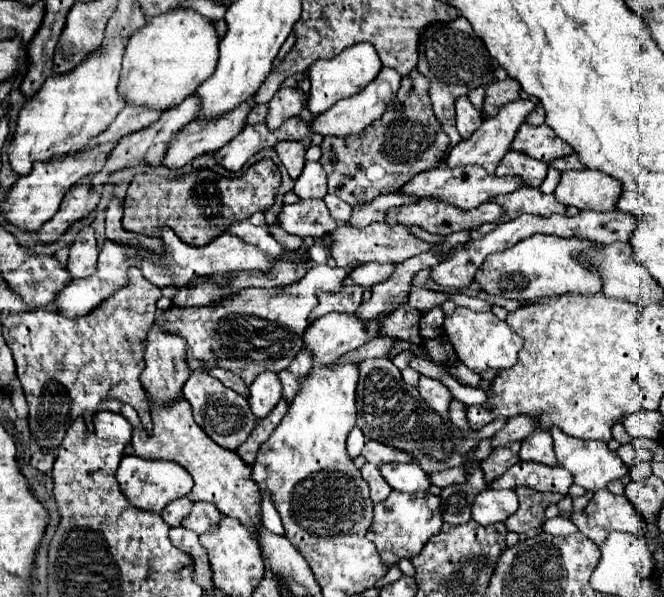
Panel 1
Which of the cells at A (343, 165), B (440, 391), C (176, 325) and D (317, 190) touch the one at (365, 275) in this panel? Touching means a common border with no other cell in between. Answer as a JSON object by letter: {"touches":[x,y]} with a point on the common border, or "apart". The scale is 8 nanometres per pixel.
{"A":"apart","B":"apart","C":{"touches":[351,271]},"D":"apart"}

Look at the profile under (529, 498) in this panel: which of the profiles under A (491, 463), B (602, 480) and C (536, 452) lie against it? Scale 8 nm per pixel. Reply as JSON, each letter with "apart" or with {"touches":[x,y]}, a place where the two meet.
{"A":"apart","B":"apart","C":"apart"}

